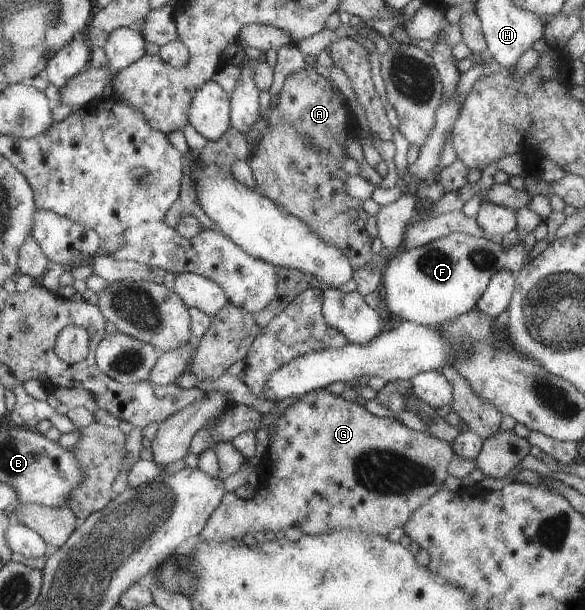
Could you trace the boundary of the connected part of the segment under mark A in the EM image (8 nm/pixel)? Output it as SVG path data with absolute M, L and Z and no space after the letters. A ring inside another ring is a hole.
M304 68L299 71L286 72L283 88L278 94L275 106L266 110L267 121L261 122L264 134L261 140L253 143L253 152L249 160L253 168L258 189L264 196L271 198L275 204L284 207L289 213L300 217L309 224L314 234L317 234L328 244L337 246L351 260L355 270L365 267L374 254L372 253L372 236L366 230L368 212L364 210L364 201L350 196L347 193L346 181L350 176L344 166L341 166L346 157L346 142L358 137L355 128L355 117L345 95L335 89L330 79L321 75L316 68ZM309 138L317 145L307 145ZM350 210L357 211L358 218L350 218Z

